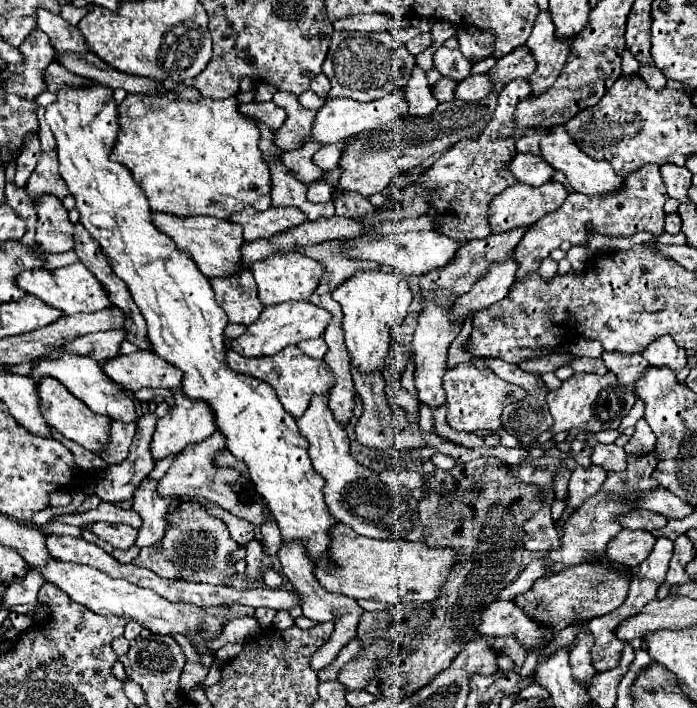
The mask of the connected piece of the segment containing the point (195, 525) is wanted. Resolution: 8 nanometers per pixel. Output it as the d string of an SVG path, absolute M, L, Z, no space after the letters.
M180 502L178 510L174 514L168 514L168 528L166 528L166 536L162 540L162 548L142 548L140 554L132 560L132 564L142 566L152 570L154 574L158 574L160 578L178 578L178 580L188 580L188 582L208 582L208 584L230 584L234 566L226 560L226 556L230 552L234 552L238 548L238 544L230 538L230 532L226 528L226 524L214 516L210 516L206 510L200 508L200 504L196 502Z

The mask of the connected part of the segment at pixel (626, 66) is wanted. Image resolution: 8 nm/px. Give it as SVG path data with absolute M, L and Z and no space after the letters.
M624 50L624 58L622 58L622 74L636 76L636 74L638 74L638 68L640 68L640 64L636 62L636 58L634 58L628 50Z

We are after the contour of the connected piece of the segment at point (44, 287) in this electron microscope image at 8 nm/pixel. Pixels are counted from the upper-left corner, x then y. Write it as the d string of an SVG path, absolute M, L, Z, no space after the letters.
M76 262L64 268L56 268L56 270L44 270L44 268L34 268L28 272L22 272L16 278L16 284L20 284L20 288L36 298L40 298L42 302L46 302L52 308L62 310L64 314L72 316L78 312L96 312L96 310L104 310L110 308L112 304L108 302L108 294L104 292L104 286L96 280L96 276L92 276L92 272L88 272L88 268L84 268L84 264Z

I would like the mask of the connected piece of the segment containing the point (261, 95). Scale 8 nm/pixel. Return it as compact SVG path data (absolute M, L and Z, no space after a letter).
M258 84L256 86L254 102L268 102L268 100L272 100L274 94L276 94L276 88L274 86L270 86L270 84Z

